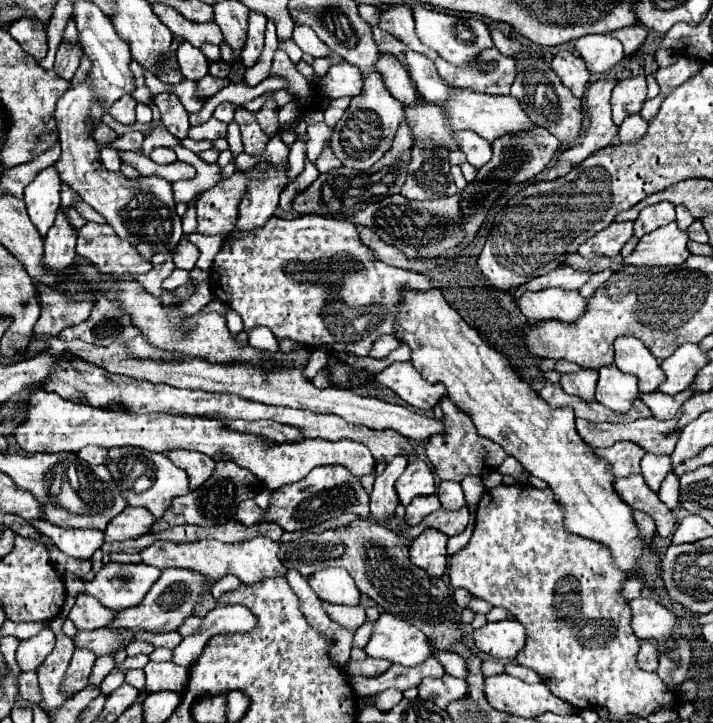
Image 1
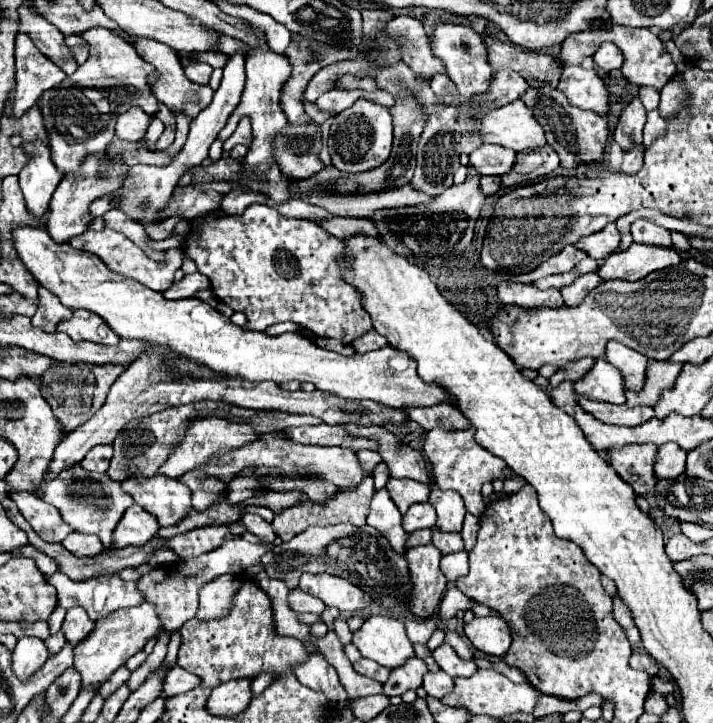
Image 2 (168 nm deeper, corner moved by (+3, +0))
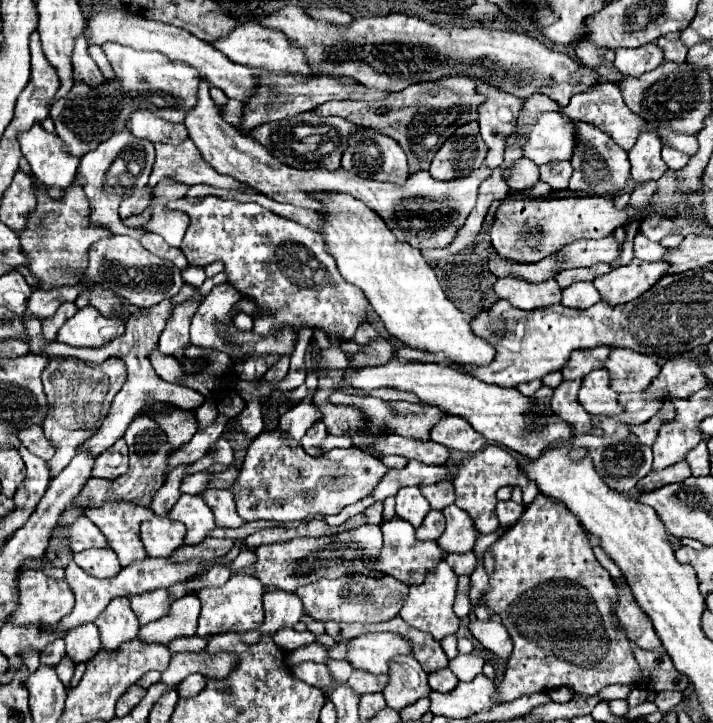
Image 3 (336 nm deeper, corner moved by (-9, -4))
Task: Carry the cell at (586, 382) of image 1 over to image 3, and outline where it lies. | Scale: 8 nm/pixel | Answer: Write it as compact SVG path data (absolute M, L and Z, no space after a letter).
M594 348L594 350L575 350L570 355L568 364L561 370L566 380L583 379L590 372L603 368L610 353L610 348Z

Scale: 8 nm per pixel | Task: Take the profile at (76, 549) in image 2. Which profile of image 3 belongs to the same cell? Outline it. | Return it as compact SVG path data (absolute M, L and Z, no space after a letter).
M88 548L74 554L74 562L84 568L84 572L96 578L112 578L122 570L116 554L110 548Z

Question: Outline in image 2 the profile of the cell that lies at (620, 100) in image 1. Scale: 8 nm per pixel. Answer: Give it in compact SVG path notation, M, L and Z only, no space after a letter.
M634 98L622 112L616 130L614 130L614 140L622 150L630 150L632 146L642 148L642 128L646 124L646 110L640 102L640 98Z

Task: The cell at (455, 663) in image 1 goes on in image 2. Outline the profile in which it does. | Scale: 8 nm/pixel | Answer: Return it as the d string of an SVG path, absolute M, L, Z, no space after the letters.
M416 644L414 646L414 652L416 652L416 656L418 658L422 658L426 664L428 664L428 670L438 670L438 664L434 662L434 658L432 658L432 652L430 652L430 648L426 646L426 644Z

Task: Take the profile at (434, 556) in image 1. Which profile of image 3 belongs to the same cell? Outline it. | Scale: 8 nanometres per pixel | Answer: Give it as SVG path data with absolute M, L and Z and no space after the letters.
M440 560L434 570L426 572L426 578L422 584L410 586L406 602L400 610L402 620L406 620L412 628L432 634L432 638L436 638L436 640L442 640L448 634L456 634L458 624L460 624L460 618L452 610L454 596L456 596L456 578L458 576L452 572L452 568L448 568L448 564L444 560Z

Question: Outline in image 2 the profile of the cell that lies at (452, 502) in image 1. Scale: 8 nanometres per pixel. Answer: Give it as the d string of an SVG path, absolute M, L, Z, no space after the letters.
M432 488L430 492L430 500L428 500L438 514L436 526L440 532L460 532L462 530L462 522L464 522L464 500L458 492L452 490L440 490L440 488Z

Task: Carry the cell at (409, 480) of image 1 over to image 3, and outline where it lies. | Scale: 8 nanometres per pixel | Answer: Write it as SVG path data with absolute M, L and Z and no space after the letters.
M418 486L400 488L400 492L396 494L396 516L408 520L414 528L418 528L428 512L430 504Z

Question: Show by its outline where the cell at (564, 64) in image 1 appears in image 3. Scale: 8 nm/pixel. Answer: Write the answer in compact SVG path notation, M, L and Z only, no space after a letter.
M600 78L596 84L592 84L592 88L588 88L588 92L576 94L572 96L570 104L566 108L562 108L562 112L572 118L572 120L582 120L582 122L590 122L594 126L598 126L600 130L608 132L616 144L620 144L624 150L630 150L638 138L638 134L646 128L646 122L636 116L622 100L622 92L618 90L616 84Z

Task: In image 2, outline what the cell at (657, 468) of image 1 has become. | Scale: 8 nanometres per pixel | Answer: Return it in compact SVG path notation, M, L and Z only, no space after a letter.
M668 442L664 446L660 446L658 450L658 460L656 460L656 478L662 480L674 480L678 478L680 474L684 474L686 470L686 450L682 450L678 444L674 442Z

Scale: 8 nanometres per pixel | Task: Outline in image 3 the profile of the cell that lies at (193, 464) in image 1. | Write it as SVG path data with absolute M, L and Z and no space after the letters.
M204 490L204 492L202 492L202 498L204 498L204 502L212 508L214 518L216 518L216 526L238 528L240 524L244 524L244 520L240 520L240 516L238 516L238 512L236 512L236 504L234 504L232 492Z

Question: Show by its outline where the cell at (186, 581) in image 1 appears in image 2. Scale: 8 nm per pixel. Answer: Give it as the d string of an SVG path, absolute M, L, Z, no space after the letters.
M142 602L136 608L126 608L120 612L114 612L112 616L106 616L104 620L98 620L90 636L86 636L76 648L74 648L74 670L80 672L82 676L82 688L94 686L100 688L112 672L116 672L120 666L126 664L130 656L140 652L144 644L162 628L160 618L156 616L156 610L148 604Z

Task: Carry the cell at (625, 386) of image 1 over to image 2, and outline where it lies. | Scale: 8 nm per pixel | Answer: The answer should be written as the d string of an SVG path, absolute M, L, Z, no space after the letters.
M604 358L596 360L596 364L574 384L576 394L582 394L588 400L600 400L610 404L624 404L624 380L620 380L620 372L612 368Z

